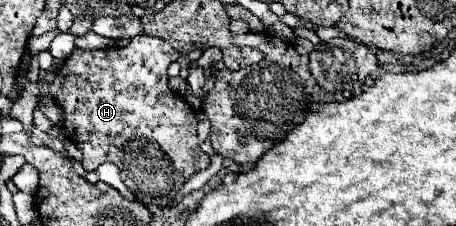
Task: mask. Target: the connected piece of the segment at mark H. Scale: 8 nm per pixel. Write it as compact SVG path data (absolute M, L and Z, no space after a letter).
M134 36L126 48L76 48L48 86L64 112L66 138L82 150L82 166L96 170L104 162L120 168L122 182L148 206L164 206L198 170L210 166L210 156L198 146L198 116L184 96L168 88L168 64L180 54L166 42Z

